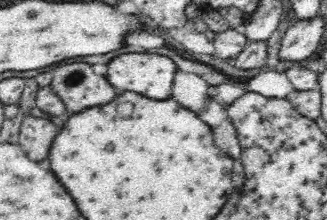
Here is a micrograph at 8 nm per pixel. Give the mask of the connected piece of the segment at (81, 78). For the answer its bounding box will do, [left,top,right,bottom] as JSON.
[50,63,118,115]

